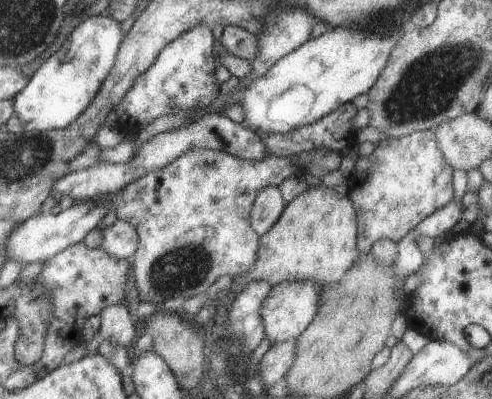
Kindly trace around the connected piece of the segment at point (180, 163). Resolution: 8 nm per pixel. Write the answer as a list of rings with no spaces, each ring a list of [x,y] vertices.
[[[194,149],[180,155],[178,158],[175,158],[171,163],[168,163],[168,165],[163,166],[161,169],[150,171],[143,177],[137,178],[135,181],[128,183],[124,189],[118,191],[116,194],[108,196],[105,199],[107,207],[114,211],[117,219],[130,223],[130,225],[134,227],[137,234],[138,248],[133,254],[131,262],[134,270],[133,274],[135,278],[135,287],[138,291],[138,298],[140,299],[140,302],[148,302],[156,307],[156,305],[162,305],[162,303],[168,299],[174,299],[181,296],[185,298],[192,298],[196,295],[204,296],[206,289],[219,277],[223,275],[230,275],[231,277],[234,277],[237,274],[249,271],[253,267],[259,243],[259,236],[252,230],[249,223],[250,209],[254,199],[256,198],[257,192],[267,186],[279,187],[281,182],[297,173],[298,169],[290,158],[278,158],[268,155],[266,158],[259,161],[249,161],[239,159],[234,155],[230,155],[230,153],[208,149]]]

